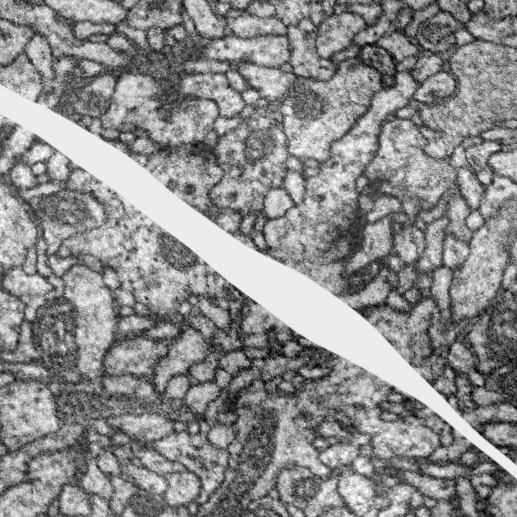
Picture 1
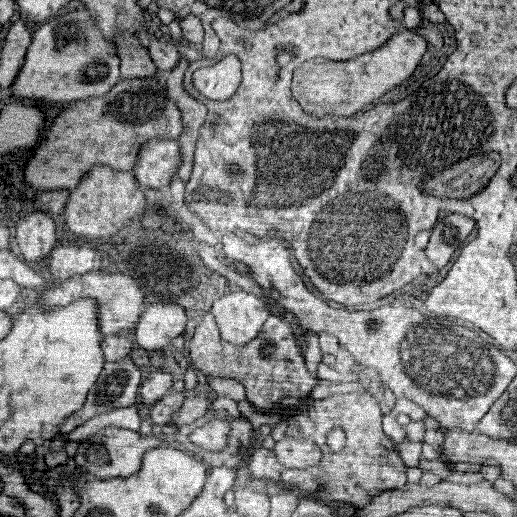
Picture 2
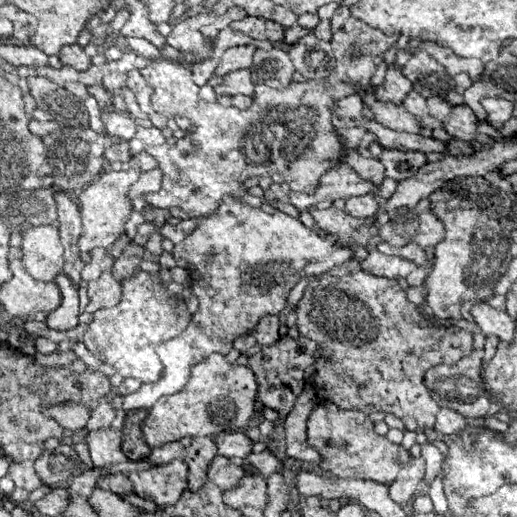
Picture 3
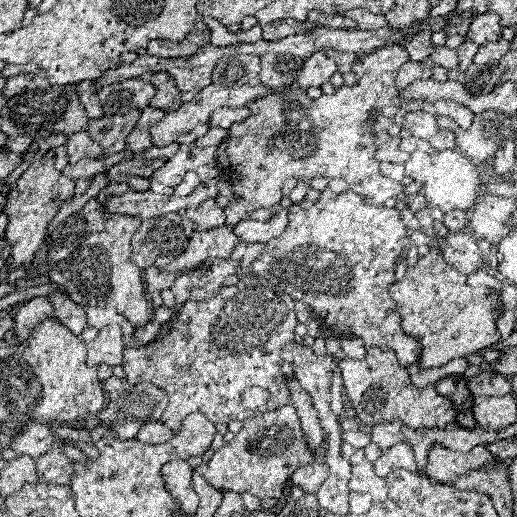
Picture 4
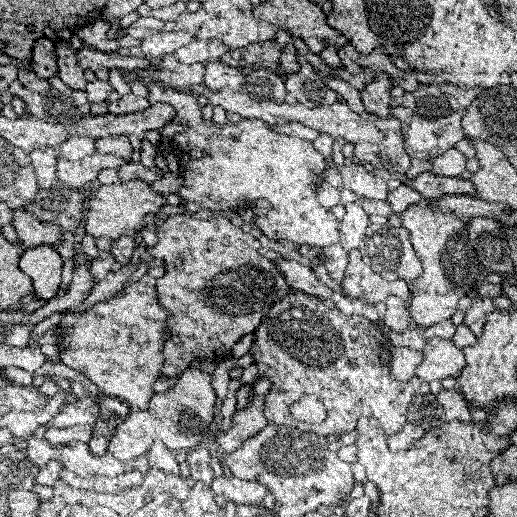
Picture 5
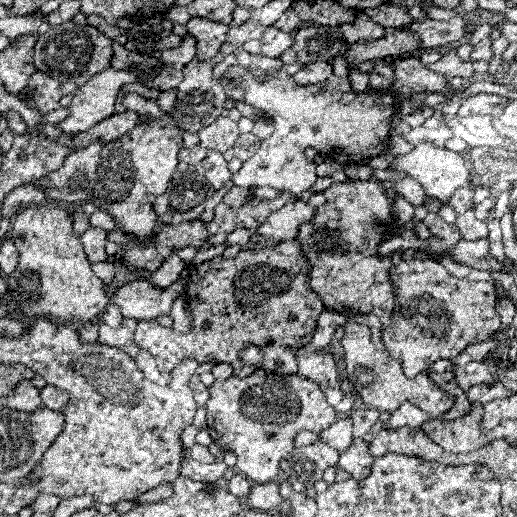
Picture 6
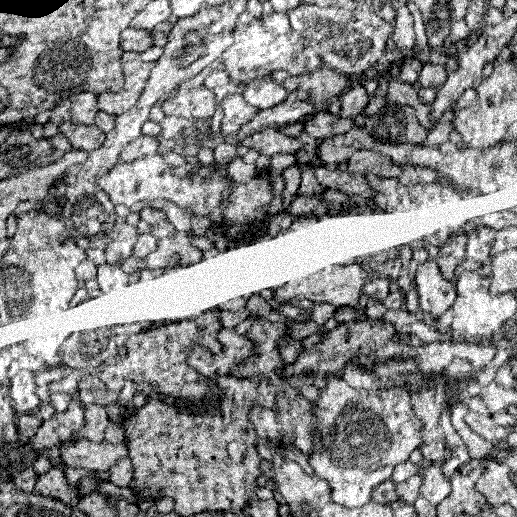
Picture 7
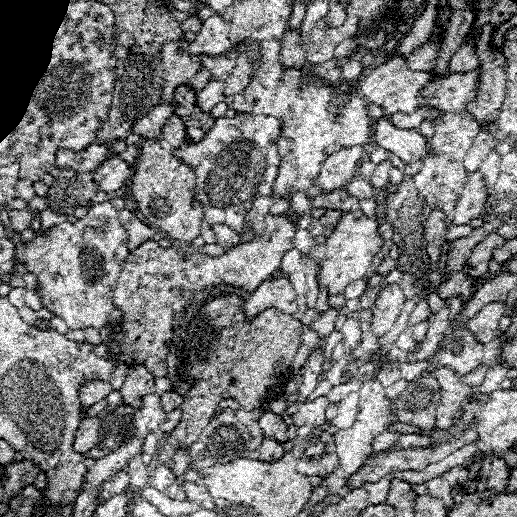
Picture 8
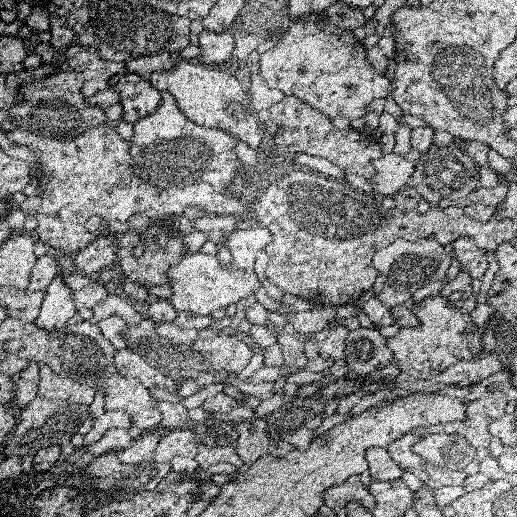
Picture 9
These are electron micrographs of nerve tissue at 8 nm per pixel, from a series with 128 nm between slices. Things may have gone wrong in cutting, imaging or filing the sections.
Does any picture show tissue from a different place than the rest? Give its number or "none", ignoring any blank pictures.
2

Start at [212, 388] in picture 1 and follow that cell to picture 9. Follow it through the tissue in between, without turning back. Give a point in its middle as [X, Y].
[401, 316]

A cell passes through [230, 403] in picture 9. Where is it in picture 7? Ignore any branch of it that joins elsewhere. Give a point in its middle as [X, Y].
[272, 142]

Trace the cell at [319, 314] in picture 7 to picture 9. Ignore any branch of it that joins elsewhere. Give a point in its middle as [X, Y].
[162, 247]

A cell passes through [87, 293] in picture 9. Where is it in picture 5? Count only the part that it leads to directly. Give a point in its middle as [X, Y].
[121, 250]

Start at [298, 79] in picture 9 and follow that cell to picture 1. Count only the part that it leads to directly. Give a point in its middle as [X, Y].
[136, 98]

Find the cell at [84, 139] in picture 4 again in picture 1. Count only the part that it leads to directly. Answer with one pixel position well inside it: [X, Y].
[74, 500]

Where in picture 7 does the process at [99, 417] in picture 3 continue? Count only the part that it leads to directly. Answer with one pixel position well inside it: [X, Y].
[409, 489]

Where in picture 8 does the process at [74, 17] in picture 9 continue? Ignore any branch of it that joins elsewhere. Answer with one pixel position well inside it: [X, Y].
[143, 25]

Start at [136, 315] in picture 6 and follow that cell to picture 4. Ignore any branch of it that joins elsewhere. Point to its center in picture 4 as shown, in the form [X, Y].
[108, 347]

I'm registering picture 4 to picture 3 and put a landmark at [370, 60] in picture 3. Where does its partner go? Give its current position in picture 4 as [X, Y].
[183, 71]

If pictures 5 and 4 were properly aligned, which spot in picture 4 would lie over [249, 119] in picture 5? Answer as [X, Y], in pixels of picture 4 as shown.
[293, 101]

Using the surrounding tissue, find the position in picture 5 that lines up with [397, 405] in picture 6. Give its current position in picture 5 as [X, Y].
[160, 448]

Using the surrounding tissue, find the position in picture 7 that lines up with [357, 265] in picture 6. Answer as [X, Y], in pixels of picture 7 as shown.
[281, 390]

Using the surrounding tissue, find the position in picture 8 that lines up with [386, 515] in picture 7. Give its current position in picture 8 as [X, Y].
[178, 120]

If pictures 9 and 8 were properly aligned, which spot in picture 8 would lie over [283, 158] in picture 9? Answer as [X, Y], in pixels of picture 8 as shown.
[180, 273]

